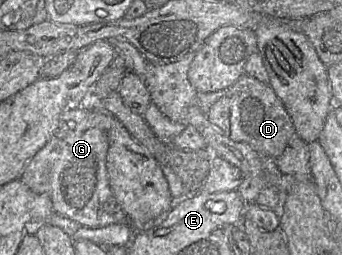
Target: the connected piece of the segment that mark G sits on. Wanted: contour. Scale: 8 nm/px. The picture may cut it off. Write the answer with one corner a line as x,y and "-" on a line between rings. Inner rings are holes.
68,108
61,114
57,129
51,139
27,163
21,174
21,181
33,192
48,195
56,213
78,222
81,226
96,228
127,223
128,217
117,202
109,183
107,131
111,124
112,115
103,110

